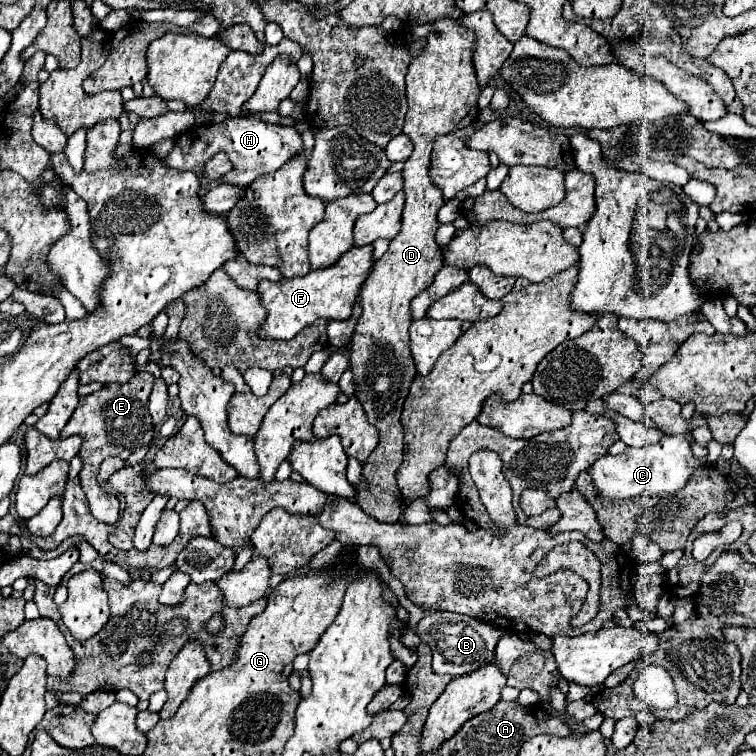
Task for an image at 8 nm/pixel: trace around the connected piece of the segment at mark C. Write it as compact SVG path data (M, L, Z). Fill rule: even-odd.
M691 432L669 436L665 434L657 444L649 444L643 448L627 448L619 456L603 456L591 468L589 474L593 476L593 484L605 498L635 498L635 496L659 496L659 494L673 494L681 490L689 476L697 468L707 466L707 458L695 458L691 452L693 436Z

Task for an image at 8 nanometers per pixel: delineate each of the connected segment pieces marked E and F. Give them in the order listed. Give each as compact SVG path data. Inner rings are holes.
M135 372L135 376L125 382L125 384L107 384L103 390L91 394L91 396L81 396L79 404L69 418L67 426L61 432L61 438L69 438L73 434L83 438L81 446L81 460L83 460L83 470L79 474L83 492L87 496L91 514L105 522L105 524L115 524L119 518L119 500L115 494L107 494L101 490L97 484L97 474L99 474L99 464L107 456L119 456L127 458L135 448L151 442L153 438L153 424L151 424L151 414L147 410L147 400L153 388L153 374L149 372Z
M373 246L351 248L339 258L335 266L323 270L311 270L301 278L283 278L279 282L263 280L259 286L261 302L267 310L267 320L261 326L261 336L265 338L293 338L307 324L313 324L317 318L329 320L349 320L353 304L359 296L361 284L367 280L375 264Z

